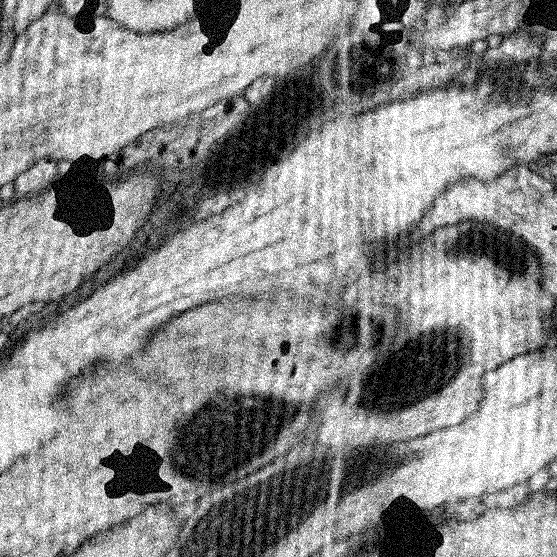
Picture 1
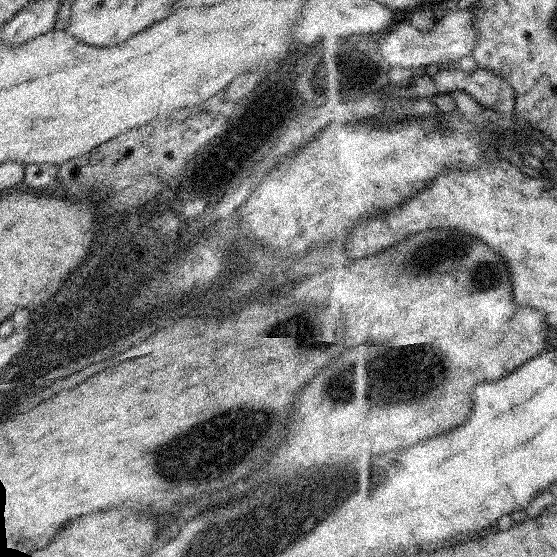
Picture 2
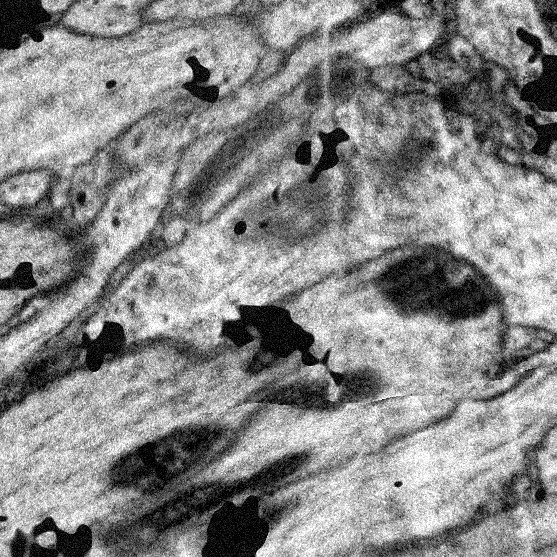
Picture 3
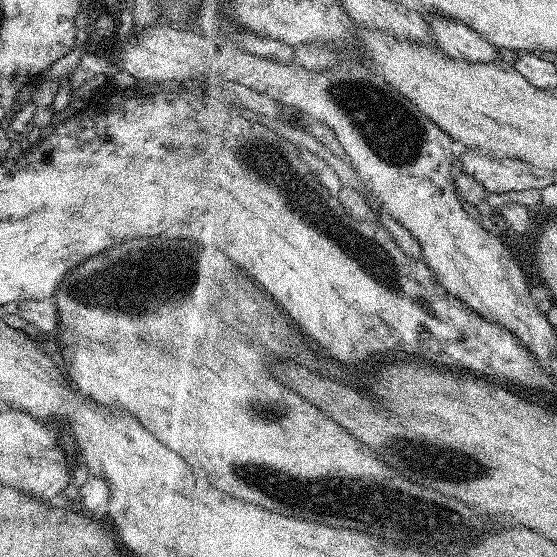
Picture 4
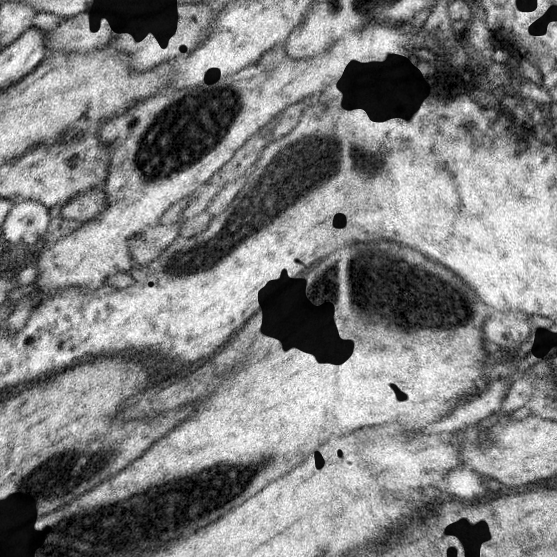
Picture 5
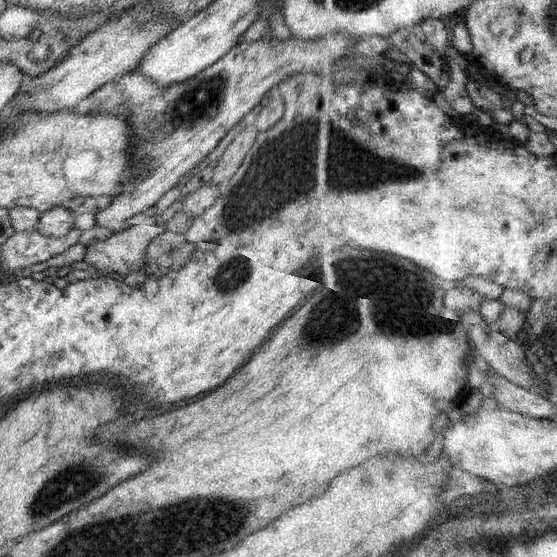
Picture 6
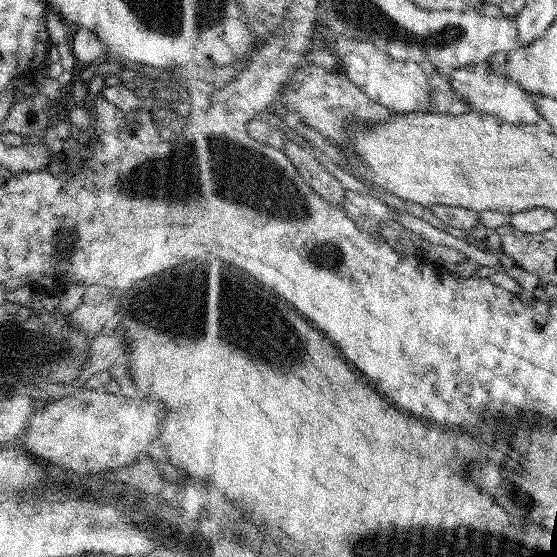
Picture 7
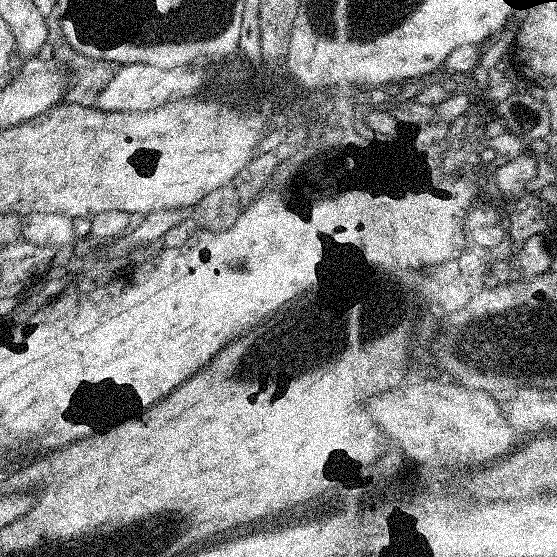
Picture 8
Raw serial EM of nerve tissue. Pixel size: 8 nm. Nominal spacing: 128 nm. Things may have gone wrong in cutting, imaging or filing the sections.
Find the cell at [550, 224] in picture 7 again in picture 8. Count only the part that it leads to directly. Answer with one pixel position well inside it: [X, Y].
[54, 231]

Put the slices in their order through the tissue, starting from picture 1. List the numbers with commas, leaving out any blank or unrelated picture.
1, 2, 3, 4, 5, 6, 7, 8

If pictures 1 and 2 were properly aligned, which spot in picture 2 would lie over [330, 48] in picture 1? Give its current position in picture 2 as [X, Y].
[315, 49]

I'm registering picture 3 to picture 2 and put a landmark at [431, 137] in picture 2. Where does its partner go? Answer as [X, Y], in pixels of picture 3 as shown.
[426, 133]

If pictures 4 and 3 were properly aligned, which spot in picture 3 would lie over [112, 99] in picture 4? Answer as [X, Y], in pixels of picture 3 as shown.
[421, 91]

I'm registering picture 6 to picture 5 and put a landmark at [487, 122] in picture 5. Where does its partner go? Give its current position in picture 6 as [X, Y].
[467, 129]

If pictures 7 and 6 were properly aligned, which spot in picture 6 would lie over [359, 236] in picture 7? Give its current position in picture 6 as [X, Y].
[209, 260]

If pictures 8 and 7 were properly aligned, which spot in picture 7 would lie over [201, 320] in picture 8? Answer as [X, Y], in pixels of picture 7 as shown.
[352, 310]

